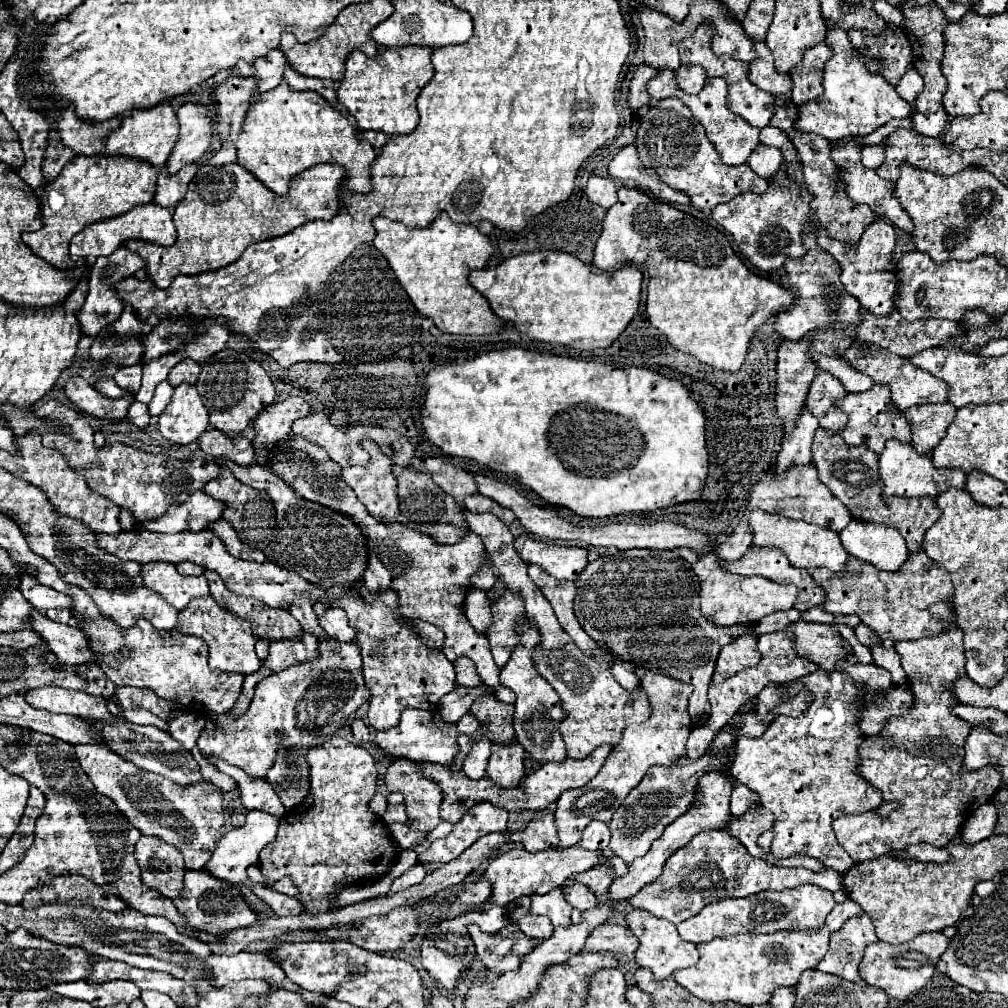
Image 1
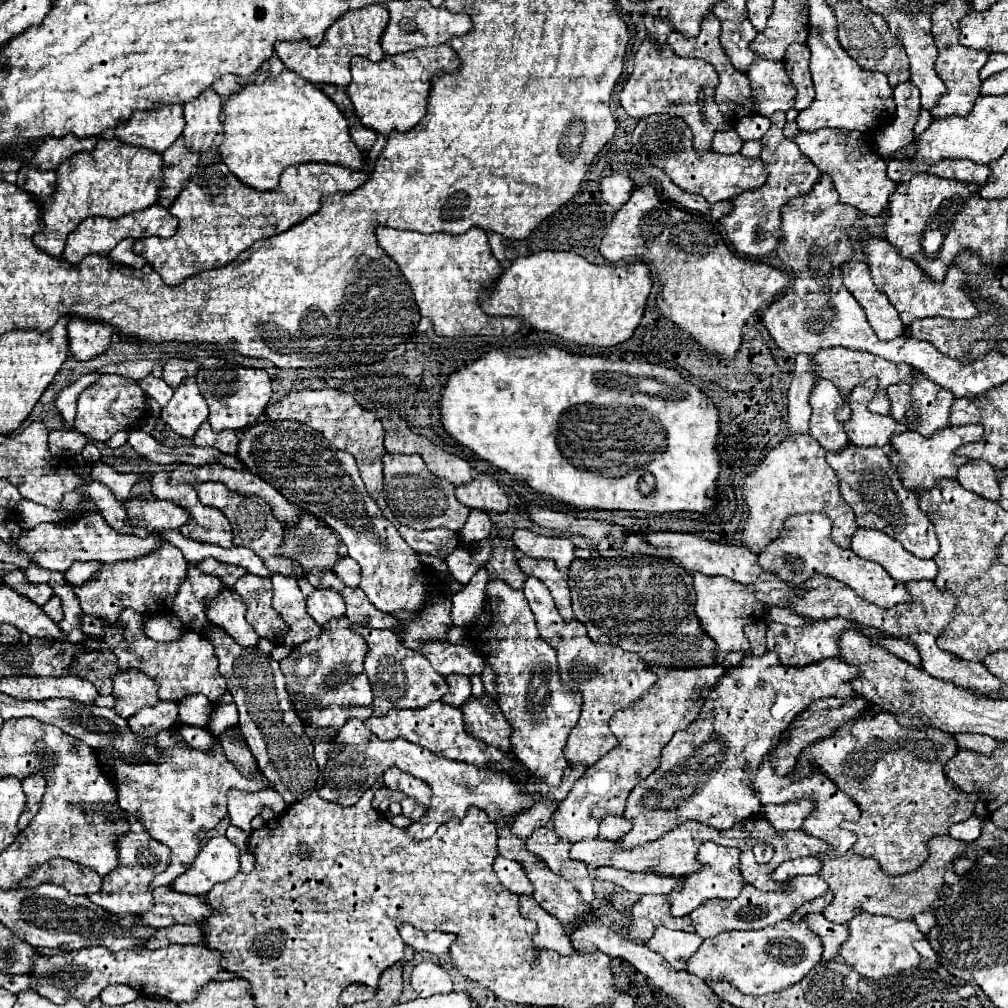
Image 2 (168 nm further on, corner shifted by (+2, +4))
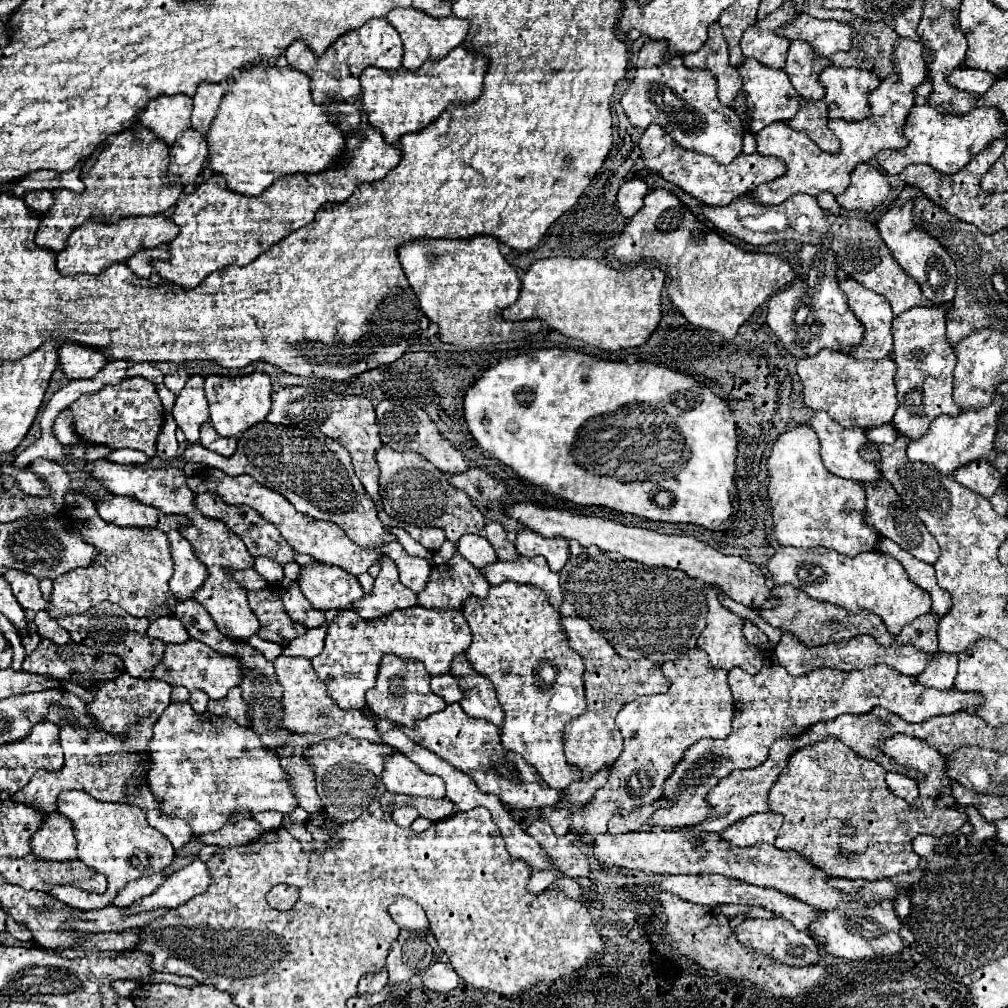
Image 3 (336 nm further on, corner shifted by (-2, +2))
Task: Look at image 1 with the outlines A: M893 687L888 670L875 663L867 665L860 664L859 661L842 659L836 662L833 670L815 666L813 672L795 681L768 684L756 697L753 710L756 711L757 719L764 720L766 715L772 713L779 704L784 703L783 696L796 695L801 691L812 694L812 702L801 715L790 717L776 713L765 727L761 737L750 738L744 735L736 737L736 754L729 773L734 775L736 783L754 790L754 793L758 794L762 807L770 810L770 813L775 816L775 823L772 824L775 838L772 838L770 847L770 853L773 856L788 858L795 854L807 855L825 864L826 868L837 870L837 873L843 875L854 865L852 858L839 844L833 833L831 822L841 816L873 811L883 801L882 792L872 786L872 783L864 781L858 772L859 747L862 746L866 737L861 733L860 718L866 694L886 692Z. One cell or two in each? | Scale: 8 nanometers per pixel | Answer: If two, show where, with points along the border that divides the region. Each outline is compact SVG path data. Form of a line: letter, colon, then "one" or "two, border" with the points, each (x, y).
A: one

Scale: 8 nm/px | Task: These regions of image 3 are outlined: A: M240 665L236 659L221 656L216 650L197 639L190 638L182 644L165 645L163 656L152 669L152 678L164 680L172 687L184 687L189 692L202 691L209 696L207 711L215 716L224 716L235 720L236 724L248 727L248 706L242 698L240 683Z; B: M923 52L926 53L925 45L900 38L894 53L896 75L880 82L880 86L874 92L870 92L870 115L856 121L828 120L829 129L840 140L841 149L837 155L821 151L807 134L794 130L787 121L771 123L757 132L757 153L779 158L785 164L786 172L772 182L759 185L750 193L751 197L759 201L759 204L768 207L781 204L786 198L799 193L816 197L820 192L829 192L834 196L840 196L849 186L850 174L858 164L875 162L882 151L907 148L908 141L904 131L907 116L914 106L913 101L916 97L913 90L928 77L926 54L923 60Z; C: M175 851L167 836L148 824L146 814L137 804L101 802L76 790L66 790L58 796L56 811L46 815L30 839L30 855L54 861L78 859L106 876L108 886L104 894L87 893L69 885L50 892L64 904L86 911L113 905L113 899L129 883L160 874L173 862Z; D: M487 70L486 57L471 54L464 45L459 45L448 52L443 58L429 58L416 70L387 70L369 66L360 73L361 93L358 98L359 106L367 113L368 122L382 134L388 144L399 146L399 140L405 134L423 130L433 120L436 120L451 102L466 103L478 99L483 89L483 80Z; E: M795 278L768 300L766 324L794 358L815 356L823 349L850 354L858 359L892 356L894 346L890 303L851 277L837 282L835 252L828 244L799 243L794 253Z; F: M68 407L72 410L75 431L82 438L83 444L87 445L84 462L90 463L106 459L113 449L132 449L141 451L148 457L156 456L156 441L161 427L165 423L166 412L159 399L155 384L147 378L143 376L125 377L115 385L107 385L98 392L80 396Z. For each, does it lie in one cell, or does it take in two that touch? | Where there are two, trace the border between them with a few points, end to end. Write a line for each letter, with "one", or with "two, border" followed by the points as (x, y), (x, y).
A: two, border (237, 687), (233, 686), (218, 699), (210, 699)
B: one
C: two, border (56, 811), (60, 811), (72, 824), (77, 858)
D: one
E: two, border (839, 282), (839, 287), (846, 297), (846, 304), (864, 328), (862, 341), (850, 353)
F: two, border (87, 445), (103, 443), (112, 449)

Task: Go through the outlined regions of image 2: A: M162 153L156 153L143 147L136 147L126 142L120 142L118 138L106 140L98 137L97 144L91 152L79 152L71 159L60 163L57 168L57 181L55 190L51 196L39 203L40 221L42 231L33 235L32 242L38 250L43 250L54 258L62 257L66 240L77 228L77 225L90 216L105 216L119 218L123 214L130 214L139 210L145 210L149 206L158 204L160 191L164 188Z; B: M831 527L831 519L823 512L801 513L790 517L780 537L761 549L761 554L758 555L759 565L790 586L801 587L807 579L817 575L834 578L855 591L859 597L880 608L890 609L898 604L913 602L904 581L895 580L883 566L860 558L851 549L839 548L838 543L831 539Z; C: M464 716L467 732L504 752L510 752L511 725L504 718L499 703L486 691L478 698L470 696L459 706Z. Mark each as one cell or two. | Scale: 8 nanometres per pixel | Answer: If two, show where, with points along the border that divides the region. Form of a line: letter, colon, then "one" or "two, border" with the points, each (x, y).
A: one
B: one
C: one

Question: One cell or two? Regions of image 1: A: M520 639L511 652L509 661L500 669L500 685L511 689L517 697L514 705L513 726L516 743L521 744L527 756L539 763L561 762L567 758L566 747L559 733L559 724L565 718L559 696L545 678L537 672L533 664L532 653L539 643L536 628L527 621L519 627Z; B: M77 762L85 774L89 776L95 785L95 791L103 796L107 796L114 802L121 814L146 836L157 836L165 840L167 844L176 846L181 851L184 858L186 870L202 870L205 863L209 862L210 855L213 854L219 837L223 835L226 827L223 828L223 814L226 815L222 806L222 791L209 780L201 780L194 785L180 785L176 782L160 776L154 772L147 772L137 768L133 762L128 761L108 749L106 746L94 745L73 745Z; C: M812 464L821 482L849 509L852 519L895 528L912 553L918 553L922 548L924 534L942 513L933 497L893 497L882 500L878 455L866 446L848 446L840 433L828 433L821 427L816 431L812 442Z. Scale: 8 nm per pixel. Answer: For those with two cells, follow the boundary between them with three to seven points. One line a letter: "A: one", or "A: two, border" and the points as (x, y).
A: one
B: one
C: one

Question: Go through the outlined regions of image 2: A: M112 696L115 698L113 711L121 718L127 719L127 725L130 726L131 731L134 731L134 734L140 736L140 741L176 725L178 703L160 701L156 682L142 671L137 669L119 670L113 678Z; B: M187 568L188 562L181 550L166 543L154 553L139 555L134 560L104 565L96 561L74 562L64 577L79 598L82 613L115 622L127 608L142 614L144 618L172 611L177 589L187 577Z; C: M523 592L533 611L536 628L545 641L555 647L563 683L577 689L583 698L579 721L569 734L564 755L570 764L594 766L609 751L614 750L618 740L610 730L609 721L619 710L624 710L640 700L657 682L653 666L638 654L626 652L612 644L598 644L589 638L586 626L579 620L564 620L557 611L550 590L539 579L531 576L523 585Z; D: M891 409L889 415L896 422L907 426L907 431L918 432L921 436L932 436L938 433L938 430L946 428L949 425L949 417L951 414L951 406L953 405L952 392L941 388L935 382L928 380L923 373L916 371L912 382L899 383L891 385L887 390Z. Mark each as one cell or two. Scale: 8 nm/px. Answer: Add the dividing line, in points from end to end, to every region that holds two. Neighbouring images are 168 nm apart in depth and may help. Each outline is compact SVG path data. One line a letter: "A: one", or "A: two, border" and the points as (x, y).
A: two, border (159, 701), (154, 705), (140, 707), (127, 719)
B: two, border (102, 565), (81, 585), (72, 586)
C: one
D: one

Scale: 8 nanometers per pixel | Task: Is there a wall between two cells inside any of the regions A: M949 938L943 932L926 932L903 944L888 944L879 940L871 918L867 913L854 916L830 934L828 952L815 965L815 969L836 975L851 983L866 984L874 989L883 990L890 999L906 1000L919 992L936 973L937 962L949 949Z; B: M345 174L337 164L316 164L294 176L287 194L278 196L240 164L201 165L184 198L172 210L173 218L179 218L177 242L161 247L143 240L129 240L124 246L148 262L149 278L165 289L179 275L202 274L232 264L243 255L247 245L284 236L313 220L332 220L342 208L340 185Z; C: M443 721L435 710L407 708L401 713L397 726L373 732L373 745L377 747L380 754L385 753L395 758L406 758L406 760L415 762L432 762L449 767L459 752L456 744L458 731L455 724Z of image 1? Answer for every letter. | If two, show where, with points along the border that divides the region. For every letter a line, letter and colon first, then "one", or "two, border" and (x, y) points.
A: two, border (879, 941), (870, 942), (864, 948), (864, 955), (859, 964), (860, 976), (864, 983)
B: one
C: one

